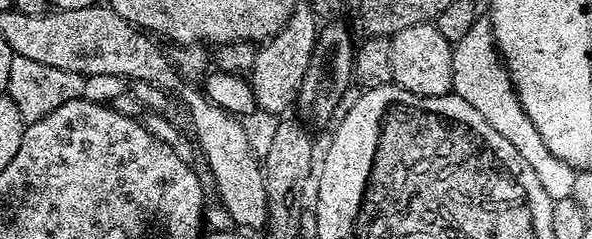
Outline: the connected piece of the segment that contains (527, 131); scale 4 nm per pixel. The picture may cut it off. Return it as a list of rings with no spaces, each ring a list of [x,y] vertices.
[[[472,24],[467,34],[460,41],[454,42],[451,51],[451,87],[457,96],[469,103],[469,107],[473,107],[473,111],[477,111],[477,115],[481,115],[481,119],[485,119],[500,142],[508,141],[519,152],[520,159],[535,172],[536,182],[553,187],[558,198],[571,196],[569,167],[548,152],[540,143],[531,121],[522,116],[522,109],[515,100],[514,90],[495,48],[488,24]]]

